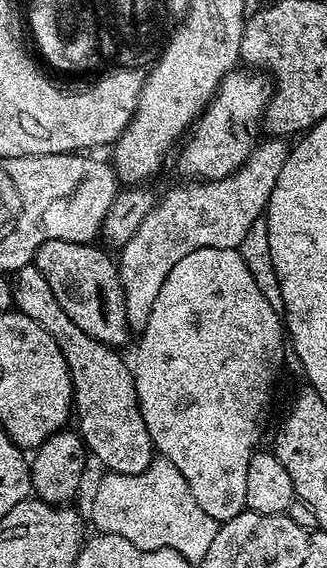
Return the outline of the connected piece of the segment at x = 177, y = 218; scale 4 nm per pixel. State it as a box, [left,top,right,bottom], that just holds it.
[117,137,289,333]

